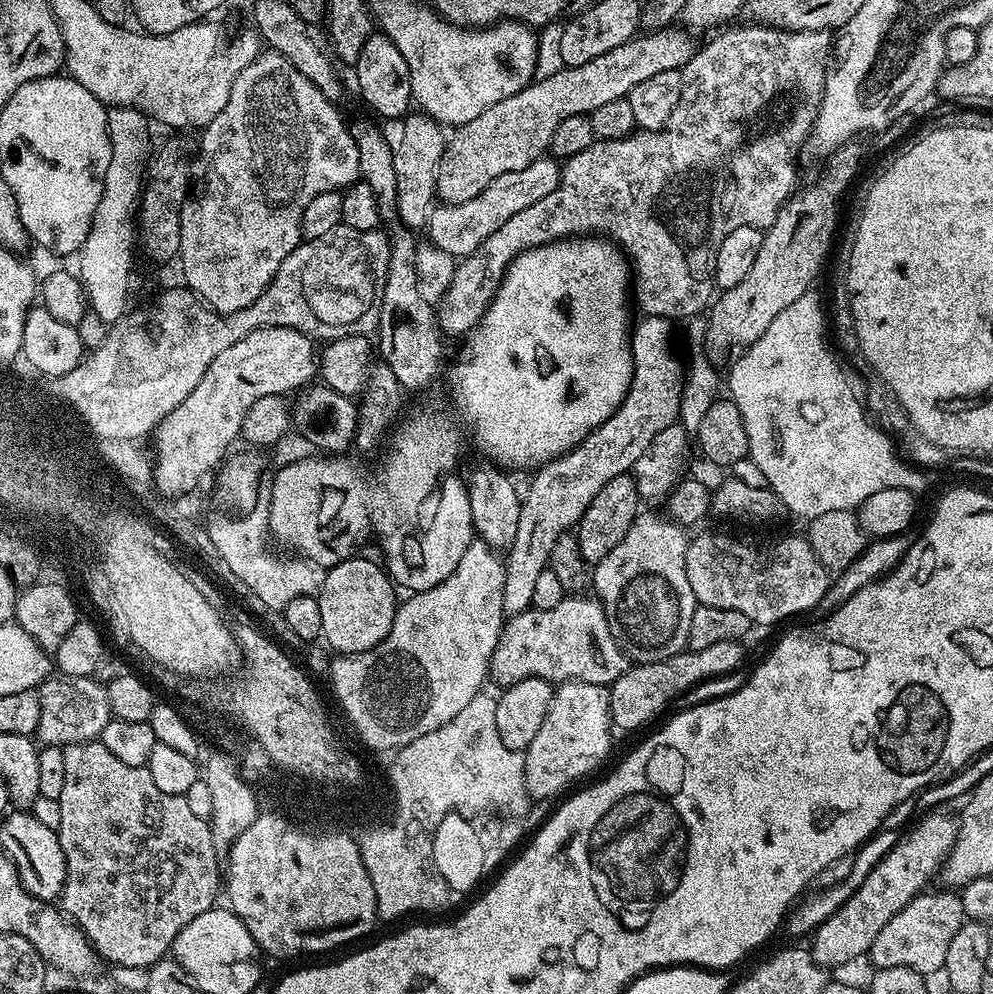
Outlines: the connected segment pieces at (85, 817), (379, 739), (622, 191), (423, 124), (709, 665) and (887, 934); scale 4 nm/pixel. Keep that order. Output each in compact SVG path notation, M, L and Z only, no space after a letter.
M99 742L87 744L69 744L64 748L66 758L66 782L62 785L60 795L60 809L62 810L62 822L58 829L62 854L66 858L66 882L58 897L58 907L65 917L76 927L84 931L84 937L92 943L97 957L101 961L109 960L109 965L115 967L144 967L151 968L159 960L169 955L178 934L198 914L210 910L217 903L216 891L222 888L222 866L216 862L218 853L214 850L212 842L213 825L208 820L198 818L190 810L190 802L186 802L184 796L174 794L162 794L158 786L154 786L154 778L150 778L150 770L147 766L126 766L126 762L114 758L110 750Z
M476 538L470 546L466 546L466 554L462 554L462 559L458 561L458 566L454 570L454 574L450 574L450 578L446 578L438 586L434 586L425 592L411 593L407 598L408 601L401 603L396 610L396 617L390 626L390 634L386 634L386 638L382 638L382 642L378 642L378 646L374 646L365 652L349 652L340 654L335 657L336 661L327 669L328 676L332 679L332 692L336 695L336 700L340 703L340 708L344 711L346 719L352 723L354 731L360 735L360 740L368 748L373 748L376 752L384 752L387 748L391 750L399 750L405 744L414 742L414 738L422 738L422 734L430 734L430 730L438 730L438 726L442 726L446 722L450 722L450 718L454 718L454 714L458 714L458 710L462 710L470 703L470 698L481 695L484 679L487 681L490 676L490 665L492 663L492 651L496 648L496 643L500 637L506 623L506 613L504 610L504 583L506 582L506 574L504 573L504 560L501 553L493 548L491 544L487 544L485 540Z
M748 22L745 25L745 28L725 27L723 31L716 34L721 34L721 36L714 37L701 52L700 49L693 51L691 58L685 62L680 72L682 94L678 98L678 106L674 106L674 114L670 114L664 128L660 128L656 132L637 130L630 136L623 136L620 140L596 140L581 153L565 159L560 170L560 181L553 192L546 194L546 198L538 198L538 202L534 202L534 206L526 206L526 210L518 210L518 214L514 214L514 218L506 218L506 222L502 222L502 226L498 226L498 230L494 230L494 234L490 234L476 250L456 264L453 280L435 309L441 332L449 337L460 335L463 337L475 328L484 317L484 311L487 310L492 295L499 288L509 264L512 263L515 256L522 255L527 248L537 248L543 244L550 244L553 240L567 240L589 234L599 234L601 237L615 242L628 257L631 271L634 273L634 304L635 307L637 304L641 308L644 316L662 316L669 322L675 322L675 320L684 322L689 318L699 317L705 311L714 292L714 266L718 258L718 246L722 246L726 234L738 230L738 226L768 229L776 215L780 213L780 208L790 199L797 187L797 185L795 186L796 151L799 150L800 144L802 148L812 131L812 124L816 120L820 103L824 97L824 77L830 67L830 57L834 52L832 32L822 30L785 32L782 28L770 28L766 24Z
M420 110L413 111L411 114L403 117L400 126L400 141L395 141L392 153L394 174L396 175L398 216L409 229L423 229L428 214L434 207L434 201L437 199L436 165L440 163L444 153L446 132L431 116L424 115L423 111Z
M734 640L718 642L714 646L706 646L706 650L697 652L685 650L676 656L659 660L653 664L636 664L623 672L612 685L610 698L610 714L613 725L619 728L640 728L648 724L675 696L683 694L687 688L695 686L699 680L708 680L711 676L724 676L732 672L740 664L744 652L741 645Z
M952 890L944 892L925 891L913 898L906 907L898 910L882 930L878 930L878 938L867 952L867 959L872 959L873 969L909 968L915 972L927 973L943 968L946 962L946 949L954 934L965 924L966 917L959 895Z

